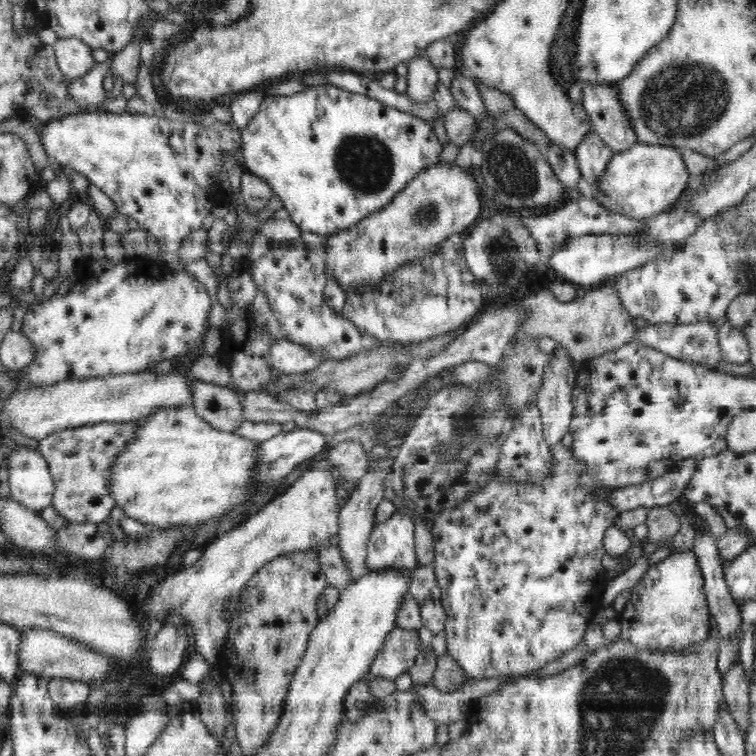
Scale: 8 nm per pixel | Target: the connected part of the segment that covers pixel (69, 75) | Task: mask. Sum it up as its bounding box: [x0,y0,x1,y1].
[53,38,94,81]

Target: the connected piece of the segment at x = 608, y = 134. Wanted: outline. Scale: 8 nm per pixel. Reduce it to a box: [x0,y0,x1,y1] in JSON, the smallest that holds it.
[579,82,638,152]

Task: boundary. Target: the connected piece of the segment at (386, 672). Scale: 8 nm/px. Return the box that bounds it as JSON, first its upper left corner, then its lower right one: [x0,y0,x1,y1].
[370,625,420,681]

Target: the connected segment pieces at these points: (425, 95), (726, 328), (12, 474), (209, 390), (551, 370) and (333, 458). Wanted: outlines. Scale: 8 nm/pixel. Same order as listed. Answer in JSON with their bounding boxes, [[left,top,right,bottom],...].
[[407,55,439,105],[716,322,749,364],[6,445,55,512],[190,380,246,432],[536,347,574,445],[324,440,370,497]]

